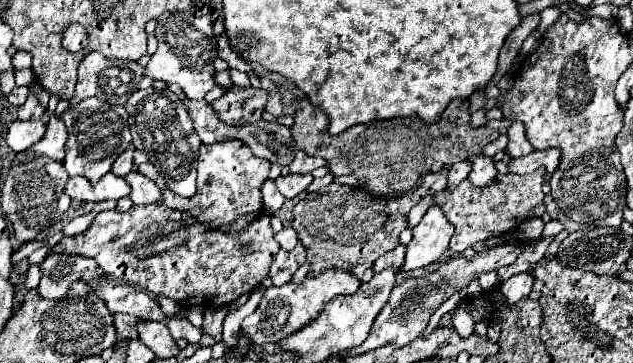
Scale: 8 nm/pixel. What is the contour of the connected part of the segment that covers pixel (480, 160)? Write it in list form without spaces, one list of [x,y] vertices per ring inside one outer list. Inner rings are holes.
[[[473,156],[469,158],[473,162],[473,170],[469,172],[469,180],[475,186],[489,186],[495,182],[497,178],[497,168],[495,168],[495,160],[489,156]]]

